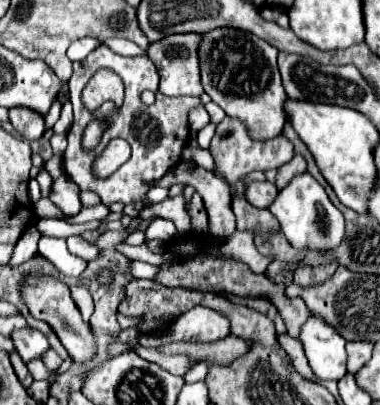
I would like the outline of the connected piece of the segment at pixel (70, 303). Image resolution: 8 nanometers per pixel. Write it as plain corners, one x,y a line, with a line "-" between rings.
29,277
21,285
21,295
23,295
23,299
25,299
31,315
35,319
41,319
41,321
45,321
45,323
51,325
51,329
59,335
63,347
69,351
69,355
75,361
83,363
83,361
87,361
87,359
93,357
95,343
93,343
93,335
91,335
89,323
85,323
81,319
81,313
79,313
75,301
71,299
67,285
63,285
61,281
51,279
51,277

